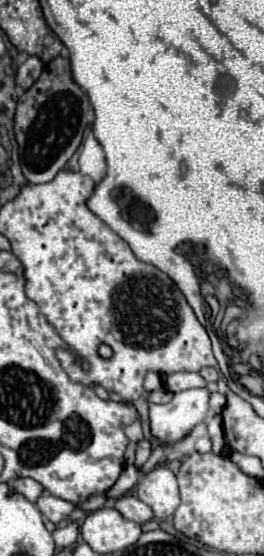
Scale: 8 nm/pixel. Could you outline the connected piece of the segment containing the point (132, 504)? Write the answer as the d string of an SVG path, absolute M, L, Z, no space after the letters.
M121 496L121 498L117 498L115 508L127 520L133 520L137 524L145 524L145 522L153 520L153 510L145 502L141 502L137 496Z

